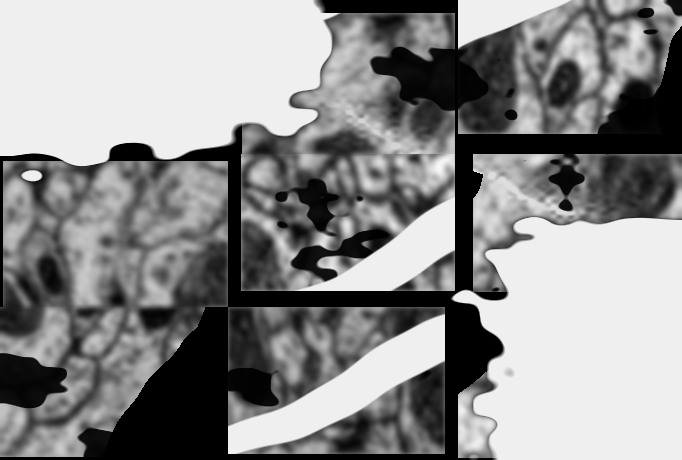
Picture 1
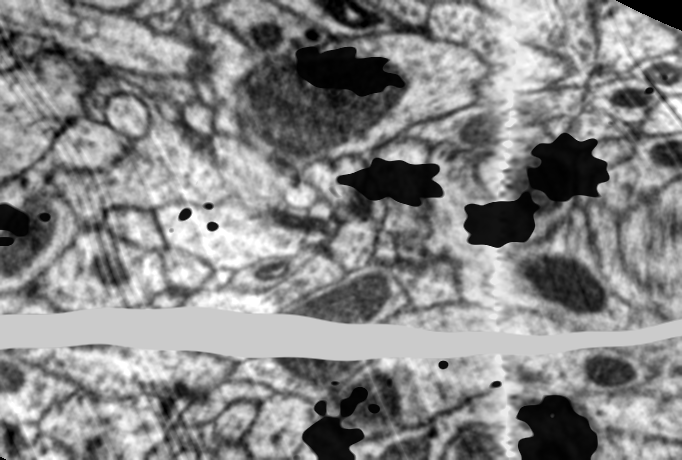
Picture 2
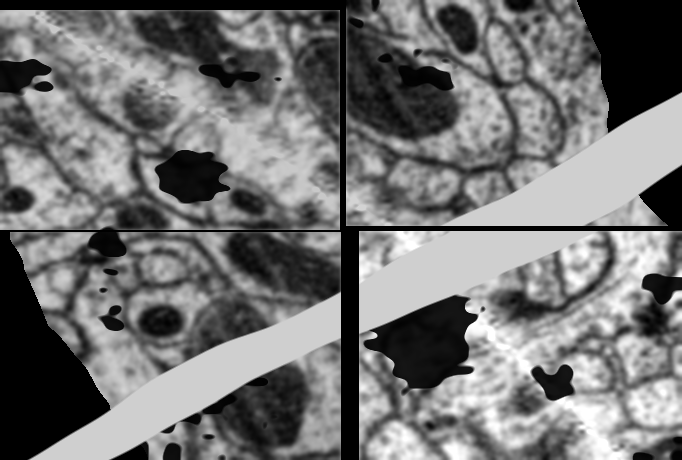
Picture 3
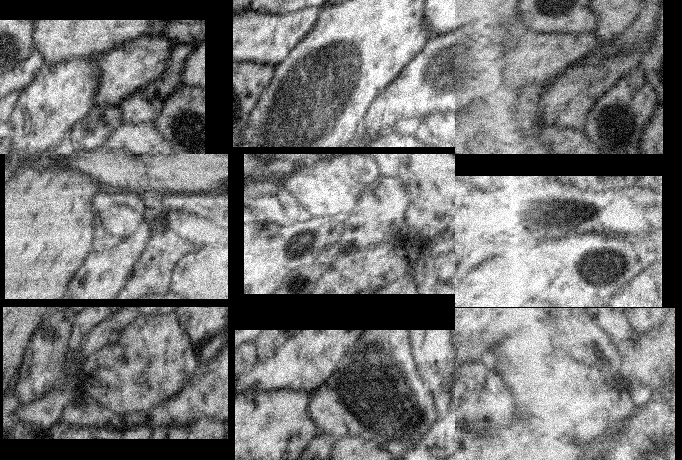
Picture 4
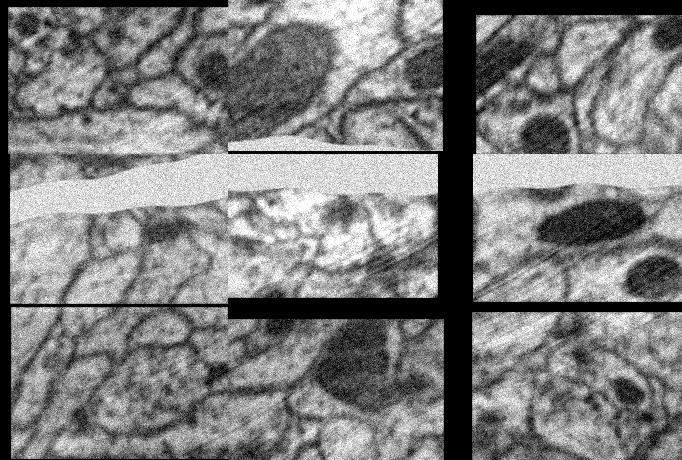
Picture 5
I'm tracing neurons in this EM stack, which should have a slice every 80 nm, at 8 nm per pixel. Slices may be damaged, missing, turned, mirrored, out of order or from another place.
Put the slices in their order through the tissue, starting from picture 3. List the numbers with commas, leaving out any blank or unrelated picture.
3, 1, 2, 5, 4

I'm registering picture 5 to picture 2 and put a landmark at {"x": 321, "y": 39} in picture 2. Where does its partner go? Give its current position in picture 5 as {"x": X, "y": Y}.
{"x": 236, "y": 35}

